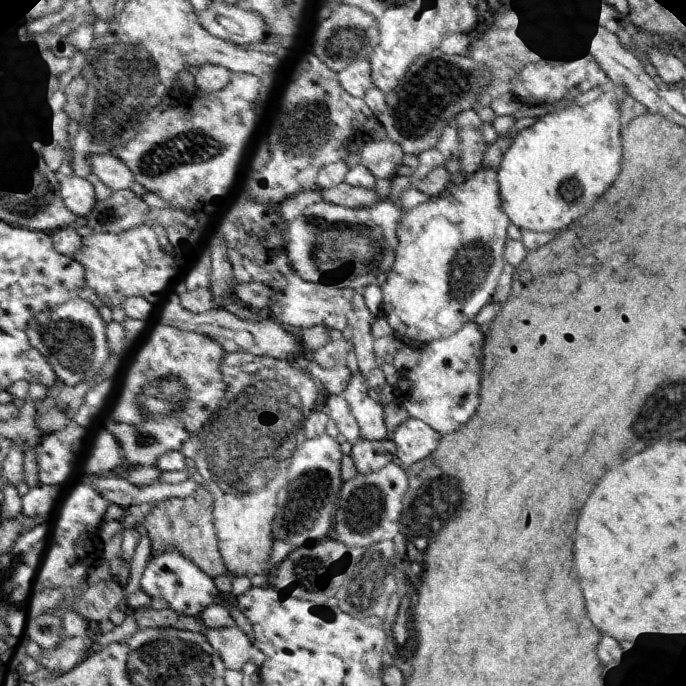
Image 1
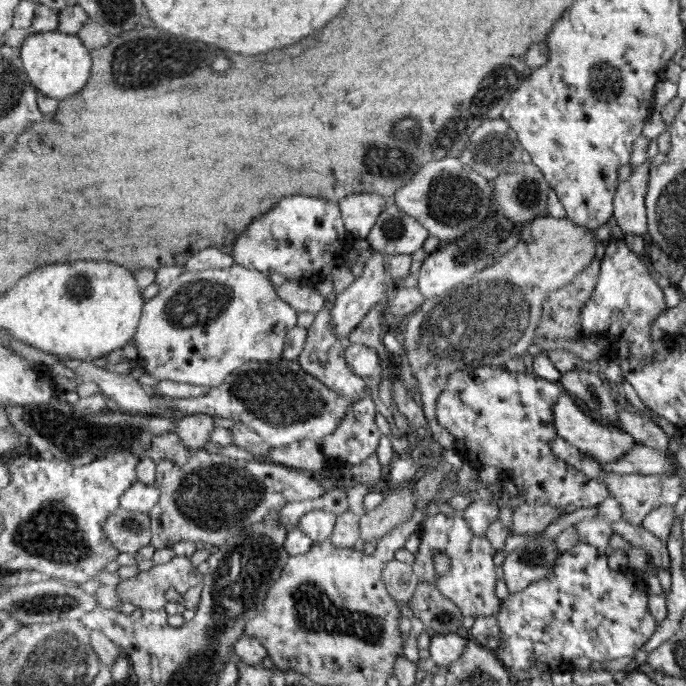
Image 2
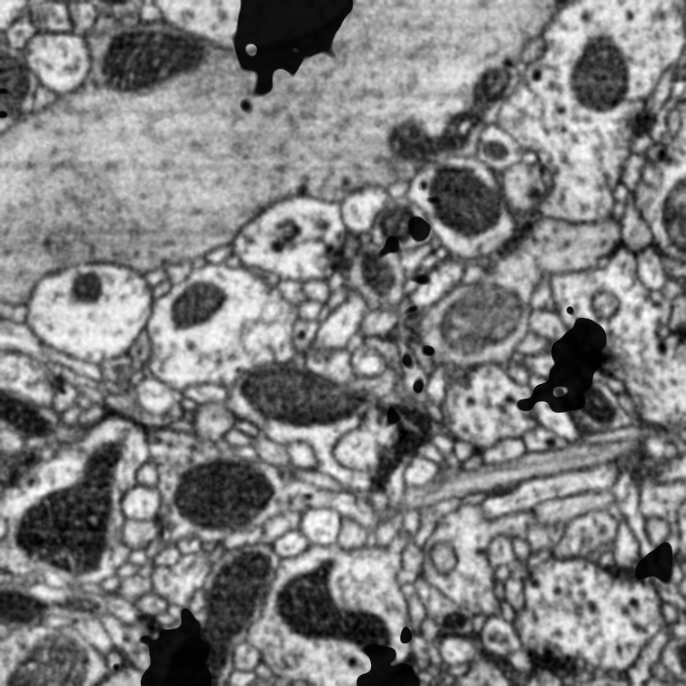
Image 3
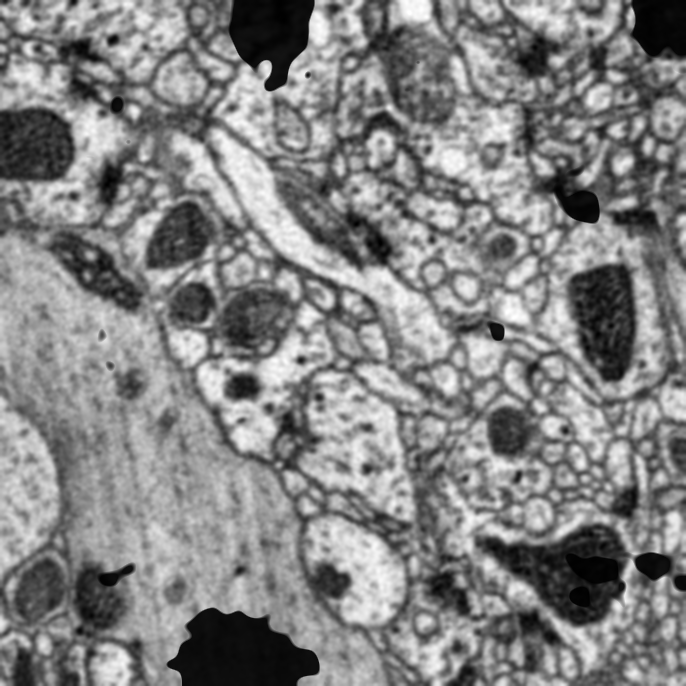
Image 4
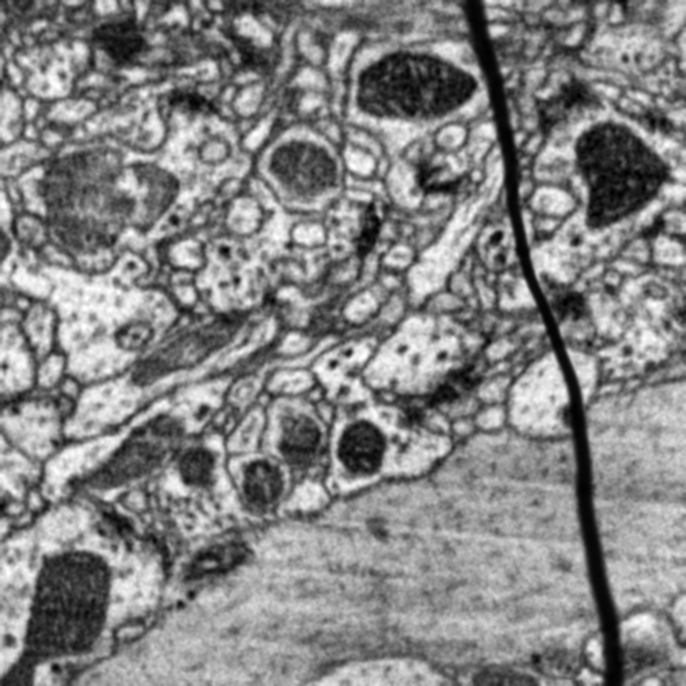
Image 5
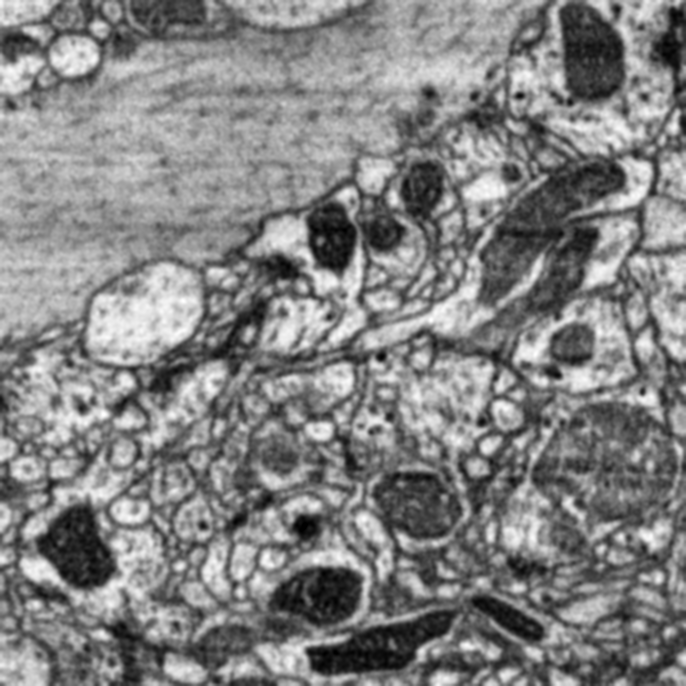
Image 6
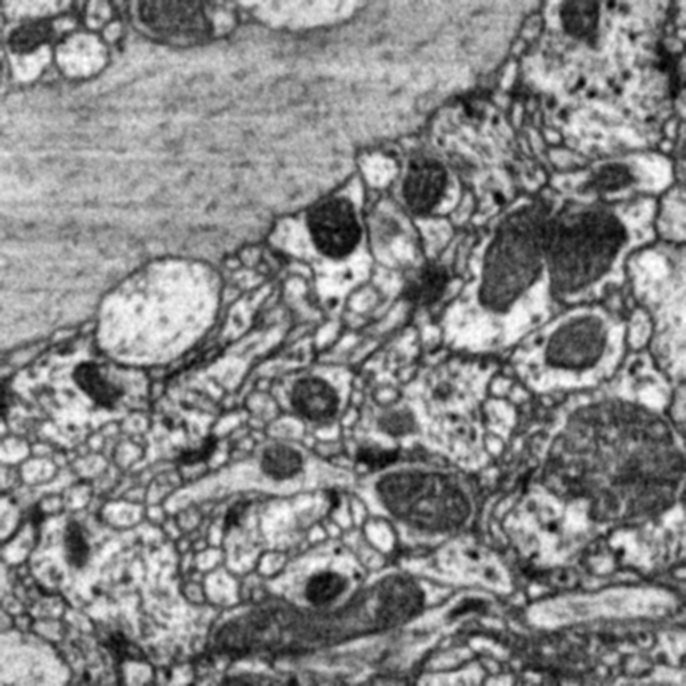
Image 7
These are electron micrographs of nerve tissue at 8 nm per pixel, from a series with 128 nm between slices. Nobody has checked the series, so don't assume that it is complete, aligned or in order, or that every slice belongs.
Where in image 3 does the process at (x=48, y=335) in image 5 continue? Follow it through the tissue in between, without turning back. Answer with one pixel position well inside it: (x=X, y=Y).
(x=652, y=269)

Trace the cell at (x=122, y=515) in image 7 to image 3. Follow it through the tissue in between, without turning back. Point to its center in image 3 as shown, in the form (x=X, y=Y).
(x=143, y=503)

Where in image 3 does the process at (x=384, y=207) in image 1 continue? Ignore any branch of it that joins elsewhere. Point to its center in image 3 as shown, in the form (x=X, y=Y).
(x=289, y=404)

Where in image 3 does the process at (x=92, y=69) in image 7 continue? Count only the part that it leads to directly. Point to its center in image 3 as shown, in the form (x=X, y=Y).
(x=62, y=62)

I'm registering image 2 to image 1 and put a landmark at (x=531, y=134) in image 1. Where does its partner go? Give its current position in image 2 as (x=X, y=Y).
(x=58, y=350)

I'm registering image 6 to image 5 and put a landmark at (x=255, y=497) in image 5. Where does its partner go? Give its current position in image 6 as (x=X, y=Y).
(x=422, y=180)

